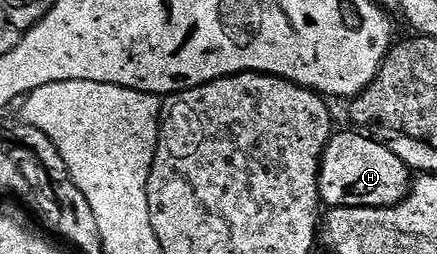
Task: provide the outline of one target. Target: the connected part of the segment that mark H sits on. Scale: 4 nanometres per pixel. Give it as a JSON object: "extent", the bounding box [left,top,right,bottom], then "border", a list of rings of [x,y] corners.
{"extent":[318,131,412,208],"border":[[[342,131],[331,134],[322,155],[318,188],[327,208],[335,207],[394,207],[410,195],[412,172],[392,153],[384,149],[369,134]]]}

